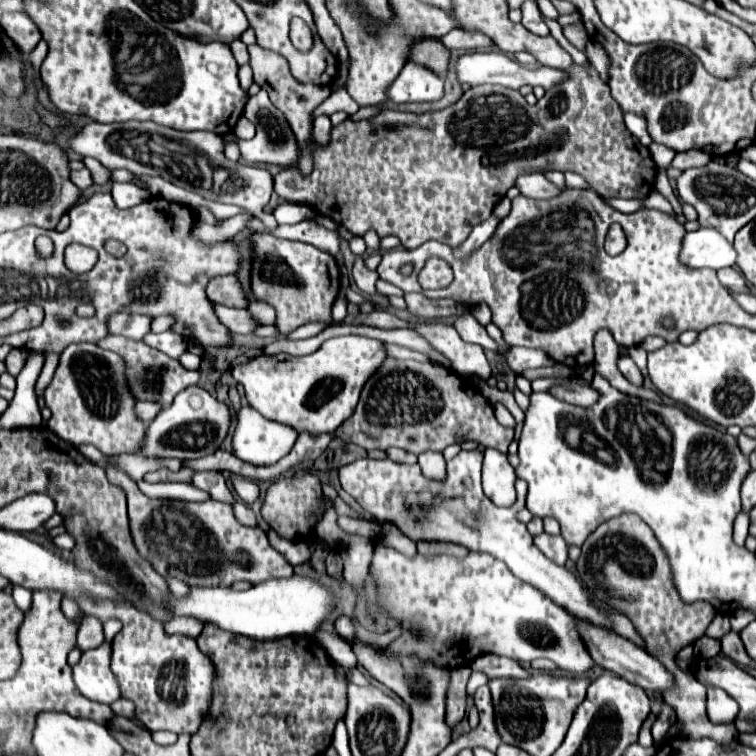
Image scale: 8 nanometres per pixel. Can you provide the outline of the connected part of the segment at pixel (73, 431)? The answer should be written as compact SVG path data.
M73 342L59 354L59 366L45 390L45 404L53 412L47 426L69 444L93 444L103 454L137 452L145 424L135 416L135 398L127 390L125 366L115 352L91 342Z

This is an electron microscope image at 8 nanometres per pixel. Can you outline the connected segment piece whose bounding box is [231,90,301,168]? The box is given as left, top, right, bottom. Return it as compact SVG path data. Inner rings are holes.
M261 90L255 96L249 96L243 116L247 120L251 120L255 124L255 128L257 128L257 134L255 134L253 140L231 140L231 142L235 142L239 146L241 158L245 162L249 162L249 164L277 164L277 166L283 166L283 168L293 166L293 164L299 162L301 150L299 150L297 138L293 136L293 130L289 128L289 122L285 120L283 112L273 106L273 102L269 100L265 90Z

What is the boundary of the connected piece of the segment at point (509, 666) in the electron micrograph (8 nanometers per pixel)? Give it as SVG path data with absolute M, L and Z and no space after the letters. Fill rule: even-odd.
M481 654L471 662L471 670L481 670L493 678L529 678L529 672L511 658L501 658L497 654Z

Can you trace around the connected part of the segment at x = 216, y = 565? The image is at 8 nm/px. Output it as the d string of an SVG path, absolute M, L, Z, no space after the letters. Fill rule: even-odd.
M107 468L107 478L123 488L129 506L129 526L133 542L143 558L147 558L159 574L171 574L183 580L189 586L231 586L235 580L247 580L251 584L259 584L269 578L285 578L293 574L293 566L269 546L267 534L261 528L243 526L235 514L233 506L219 502L219 500L205 500L205 502L167 502L167 500L151 500L147 498L137 484L123 472L115 468ZM157 512L165 512L165 522L157 524Z

